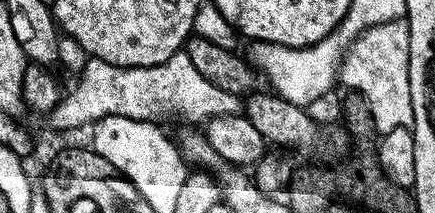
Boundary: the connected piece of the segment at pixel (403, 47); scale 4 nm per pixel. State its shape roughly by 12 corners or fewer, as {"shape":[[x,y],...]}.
{"shape":[[408,19],[361,33],[341,62],[384,134],[409,128]]}

